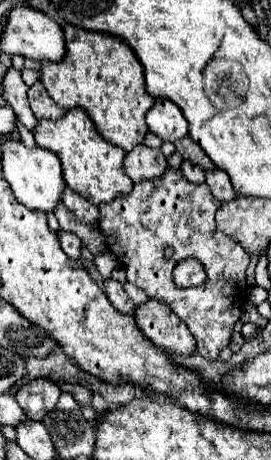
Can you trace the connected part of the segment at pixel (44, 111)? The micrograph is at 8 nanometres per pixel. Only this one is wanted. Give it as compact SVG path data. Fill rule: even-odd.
M35 81L29 91L27 91L27 97L29 97L29 105L35 113L37 119L59 119L65 109L61 109L47 93L47 89L43 87L41 81Z

